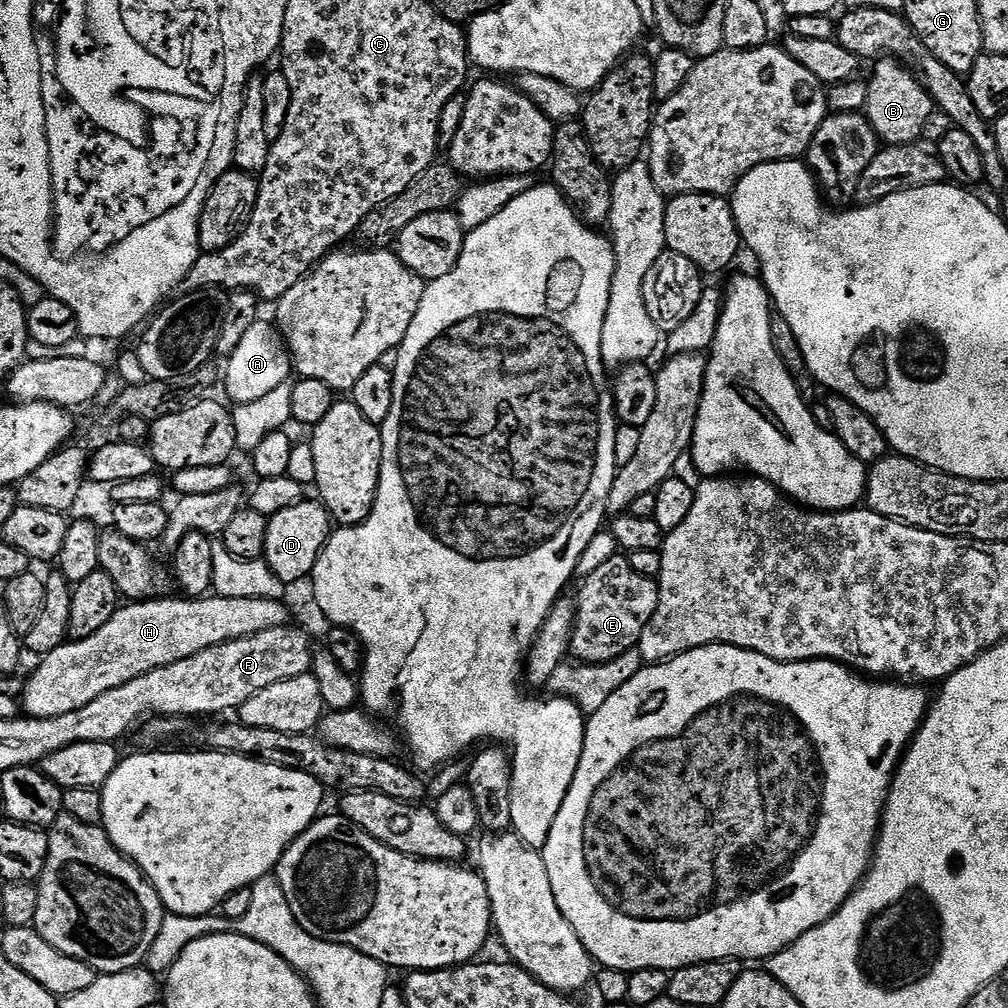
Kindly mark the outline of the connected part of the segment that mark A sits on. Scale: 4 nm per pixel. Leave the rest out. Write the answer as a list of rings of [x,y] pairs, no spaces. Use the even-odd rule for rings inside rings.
[[[257,319],[250,330],[238,342],[238,350],[227,357],[226,371],[222,376],[222,388],[228,391],[228,396],[236,404],[256,404],[268,399],[271,392],[280,392],[283,389],[284,379],[290,372],[290,353],[280,335],[275,323]]]

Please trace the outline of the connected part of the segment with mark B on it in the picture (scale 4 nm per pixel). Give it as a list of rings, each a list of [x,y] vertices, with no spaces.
[[[880,58],[875,61],[876,73],[867,81],[868,93],[863,115],[876,132],[877,141],[885,145],[915,144],[923,137],[926,118],[934,110],[930,93],[921,84],[919,75],[899,59]]]

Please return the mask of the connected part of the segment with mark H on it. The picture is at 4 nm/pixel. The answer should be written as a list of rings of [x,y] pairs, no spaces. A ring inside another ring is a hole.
[[[208,594],[203,598],[168,600],[169,598],[153,598],[139,602],[128,602],[117,608],[114,618],[102,626],[90,638],[72,640],[58,650],[39,661],[36,673],[27,677],[22,693],[22,708],[29,717],[41,720],[54,718],[58,714],[70,714],[106,694],[106,690],[122,687],[126,682],[138,678],[147,672],[158,670],[162,666],[170,666],[174,662],[182,662],[182,658],[190,658],[210,646],[218,646],[222,642],[230,642],[238,638],[246,638],[250,634],[258,634],[262,630],[282,628],[289,623],[288,612],[278,600],[266,598],[226,598]]]

